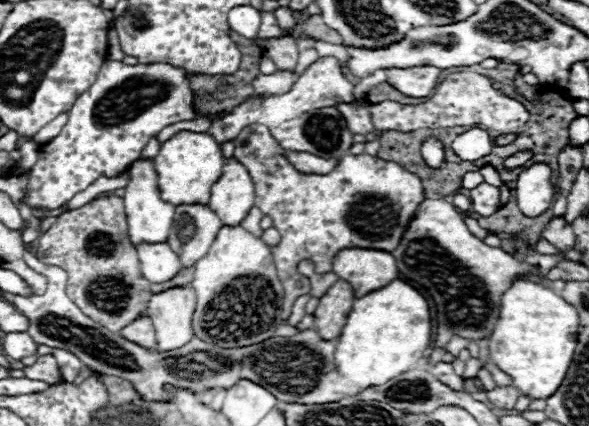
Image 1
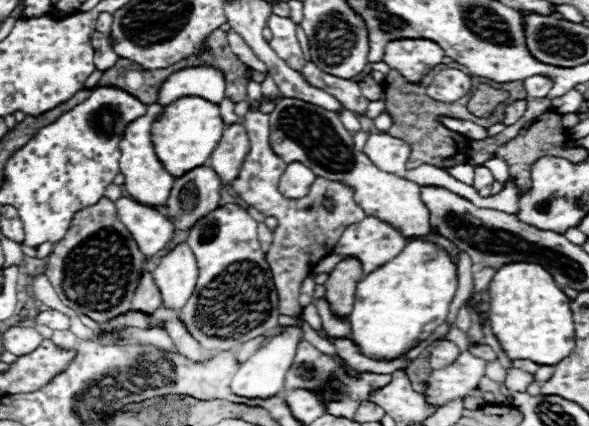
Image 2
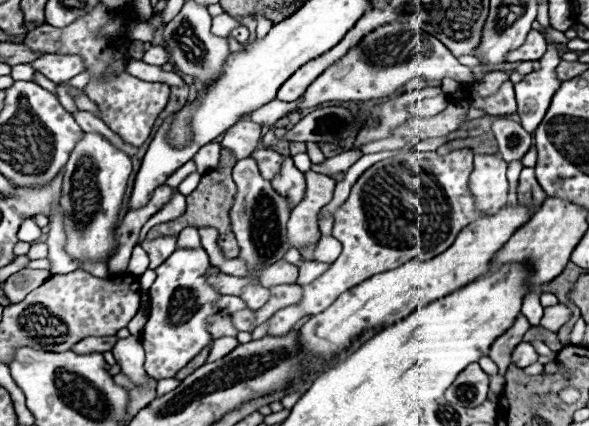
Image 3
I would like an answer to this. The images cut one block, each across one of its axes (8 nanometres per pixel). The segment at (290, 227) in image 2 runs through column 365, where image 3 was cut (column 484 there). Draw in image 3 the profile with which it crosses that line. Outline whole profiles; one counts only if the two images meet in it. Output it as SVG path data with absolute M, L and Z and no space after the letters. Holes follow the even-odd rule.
M468 148L454 150L446 156L440 156L436 152L408 152L408 154L398 154L398 156L386 158L382 162L374 164L372 168L368 168L352 186L350 198L334 214L334 232L332 234L336 240L342 242L342 246L344 246L342 254L338 256L336 262L330 264L330 268L318 280L304 286L304 298L298 306L282 308L270 318L268 334L282 336L282 334L290 332L292 326L302 316L306 316L306 314L314 316L314 314L326 310L342 292L362 284L364 280L368 280L374 274L394 270L400 264L406 264L416 258L430 260L430 258L438 256L440 252L444 252L446 248L450 248L450 244L454 242L454 238L466 224L488 216L476 208L476 200L470 194L468 182L470 182L472 170L474 170L474 154Z

